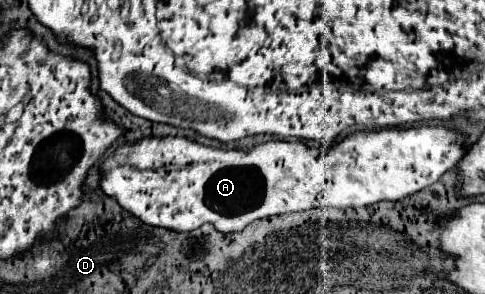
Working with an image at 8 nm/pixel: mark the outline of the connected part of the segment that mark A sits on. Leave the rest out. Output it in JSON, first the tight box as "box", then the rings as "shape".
{"box":[101,125,467,234],"shape":[[[422,125],[419,128],[383,128],[383,130],[357,130],[353,134],[349,134],[345,140],[341,140],[335,146],[329,148],[309,148],[301,142],[279,142],[279,140],[271,140],[271,142],[263,142],[263,144],[255,144],[249,150],[239,150],[239,148],[231,148],[231,150],[221,150],[221,148],[213,148],[213,146],[203,146],[191,138],[181,138],[181,136],[145,136],[137,142],[125,142],[123,146],[119,146],[103,164],[101,164],[101,190],[103,194],[111,196],[117,200],[117,204],[127,210],[129,214],[133,214],[135,218],[139,218],[143,224],[147,226],[159,226],[159,228],[167,228],[167,230],[175,230],[175,232],[191,232],[199,226],[203,226],[205,222],[213,224],[217,228],[217,232],[221,234],[235,234],[241,232],[245,226],[249,226],[255,220],[263,220],[263,218],[271,218],[271,216],[279,216],[279,214],[289,214],[289,212],[303,212],[309,208],[351,208],[351,206],[369,206],[375,202],[395,202],[401,200],[405,196],[411,196],[431,184],[435,184],[447,170],[455,168],[463,156],[467,154],[467,136],[459,130],[451,130],[445,126]]]}

